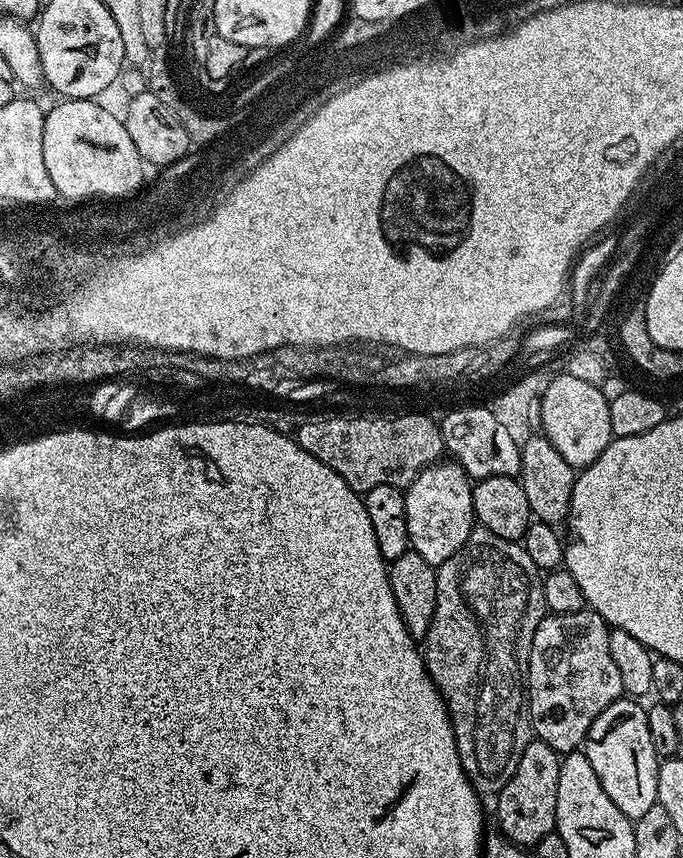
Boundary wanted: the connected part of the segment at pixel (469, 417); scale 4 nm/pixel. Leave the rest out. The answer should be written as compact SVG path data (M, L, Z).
M471 406L453 407L452 412L439 421L440 433L444 439L447 455L455 463L462 466L462 470L473 481L485 480L491 476L520 475L521 447L513 438L510 438L506 427L498 422L491 407Z

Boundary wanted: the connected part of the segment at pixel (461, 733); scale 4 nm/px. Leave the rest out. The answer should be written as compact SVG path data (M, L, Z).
M476 526L473 527L472 533L466 538L463 546L450 558L446 558L446 562L442 562L436 568L436 576L437 604L426 637L428 649L425 647L422 655L425 664L428 666L428 675L435 680L437 688L443 695L444 705L448 707L448 716L452 719L452 729L458 746L458 754L465 772L468 773L468 779L476 787L477 792L485 797L492 798L500 793L506 786L506 782L510 782L514 770L518 770L522 750L526 750L526 746L532 743L534 739L532 719L528 717L528 655L530 654L530 646L534 642L534 630L538 630L538 626L546 615L542 572L541 569L537 568L536 563L530 559L530 554L526 554L523 543L498 538L490 530Z

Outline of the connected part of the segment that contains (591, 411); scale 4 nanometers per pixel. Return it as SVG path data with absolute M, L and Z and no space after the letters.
M575 374L556 376L547 381L540 399L539 427L546 437L570 462L574 469L586 467L606 446L614 439L610 430L610 406L600 392L599 387L590 382L582 382L582 378Z

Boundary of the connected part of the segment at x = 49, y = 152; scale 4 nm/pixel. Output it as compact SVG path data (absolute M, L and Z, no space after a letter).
M66 98L58 103L45 113L42 150L42 158L46 158L46 174L50 174L50 182L54 182L57 193L68 200L88 200L91 196L128 196L136 191L139 193L146 165L138 154L137 146L131 141L124 121L103 110L95 99Z

